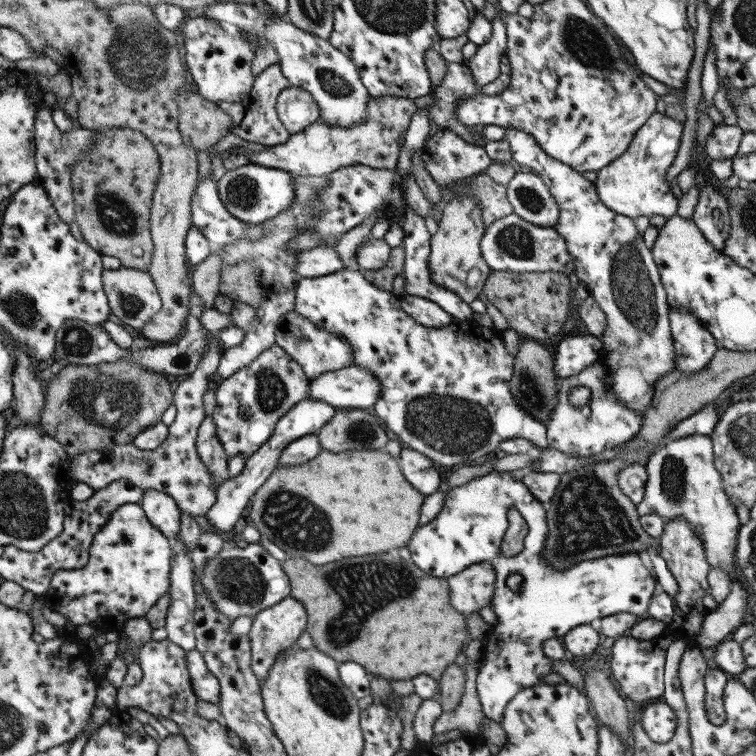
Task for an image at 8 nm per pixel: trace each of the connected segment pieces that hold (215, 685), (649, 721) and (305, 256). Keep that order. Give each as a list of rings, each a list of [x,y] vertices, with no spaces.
[[[196,649],[186,651],[185,665],[189,674],[193,693],[199,700],[219,705],[221,686],[217,676],[214,676],[206,666],[204,657]]]
[[[664,699],[651,701],[642,710],[641,723],[650,740],[665,744],[676,732],[676,715]]]
[[[319,245],[297,254],[296,273],[300,278],[316,278],[344,270],[341,256],[335,247]]]

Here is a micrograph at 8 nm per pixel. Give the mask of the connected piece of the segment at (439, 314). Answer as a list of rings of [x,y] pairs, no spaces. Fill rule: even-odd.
[[[404,295],[400,299],[403,311],[407,312],[412,319],[418,321],[418,324],[422,324],[422,326],[442,328],[454,321],[453,316],[433,300],[408,295]]]

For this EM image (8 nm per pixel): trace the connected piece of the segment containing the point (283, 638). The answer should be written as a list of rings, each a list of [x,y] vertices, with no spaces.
[[[288,596],[285,600],[278,602],[274,607],[266,608],[253,618],[251,629],[248,632],[251,648],[251,669],[258,677],[259,683],[265,683],[276,655],[285,652],[287,648],[294,647],[297,644],[298,637],[302,631],[306,630],[308,616],[304,606]]]

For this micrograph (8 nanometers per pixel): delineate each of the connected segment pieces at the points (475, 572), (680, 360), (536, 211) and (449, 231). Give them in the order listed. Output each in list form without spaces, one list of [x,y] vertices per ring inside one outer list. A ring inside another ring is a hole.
[[[489,562],[472,564],[447,579],[452,598],[451,606],[458,612],[468,616],[490,605],[495,591],[496,573]]]
[[[670,308],[669,321],[677,360],[675,370],[686,374],[702,370],[719,349],[717,340],[689,310]]]
[[[518,172],[506,187],[514,214],[542,228],[555,226],[560,209],[541,176]]]
[[[470,195],[449,198],[442,206],[442,217],[436,223],[431,235],[431,253],[428,272],[432,282],[455,292],[464,302],[470,304],[483,292],[492,269],[486,265],[481,253],[481,240],[485,233],[482,209]]]

